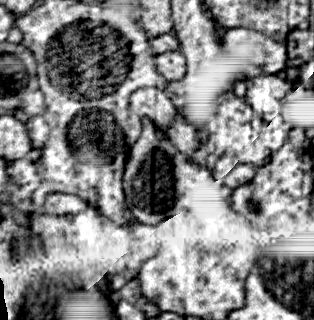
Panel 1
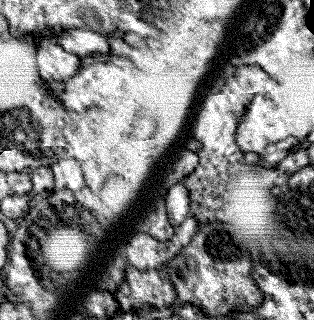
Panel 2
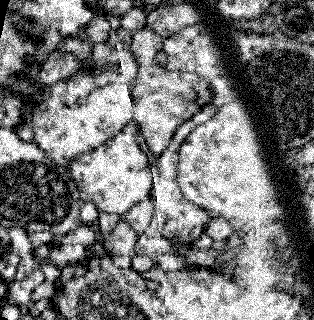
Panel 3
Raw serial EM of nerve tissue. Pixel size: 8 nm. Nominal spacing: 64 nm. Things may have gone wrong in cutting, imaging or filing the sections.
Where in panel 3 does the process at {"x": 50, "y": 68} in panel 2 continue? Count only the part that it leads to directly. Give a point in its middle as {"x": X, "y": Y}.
{"x": 217, "y": 229}

